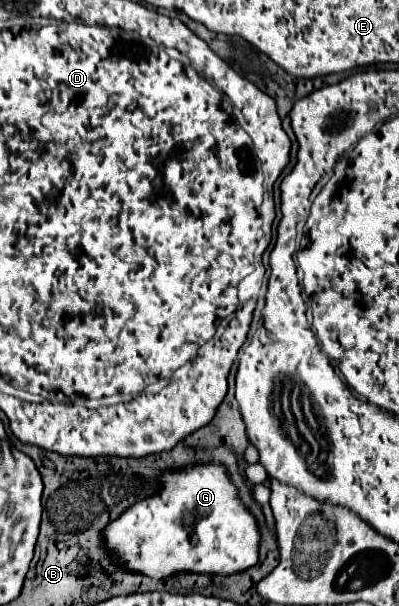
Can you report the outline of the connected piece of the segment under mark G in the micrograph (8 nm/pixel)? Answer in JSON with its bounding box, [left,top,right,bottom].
[104,465,258,579]

